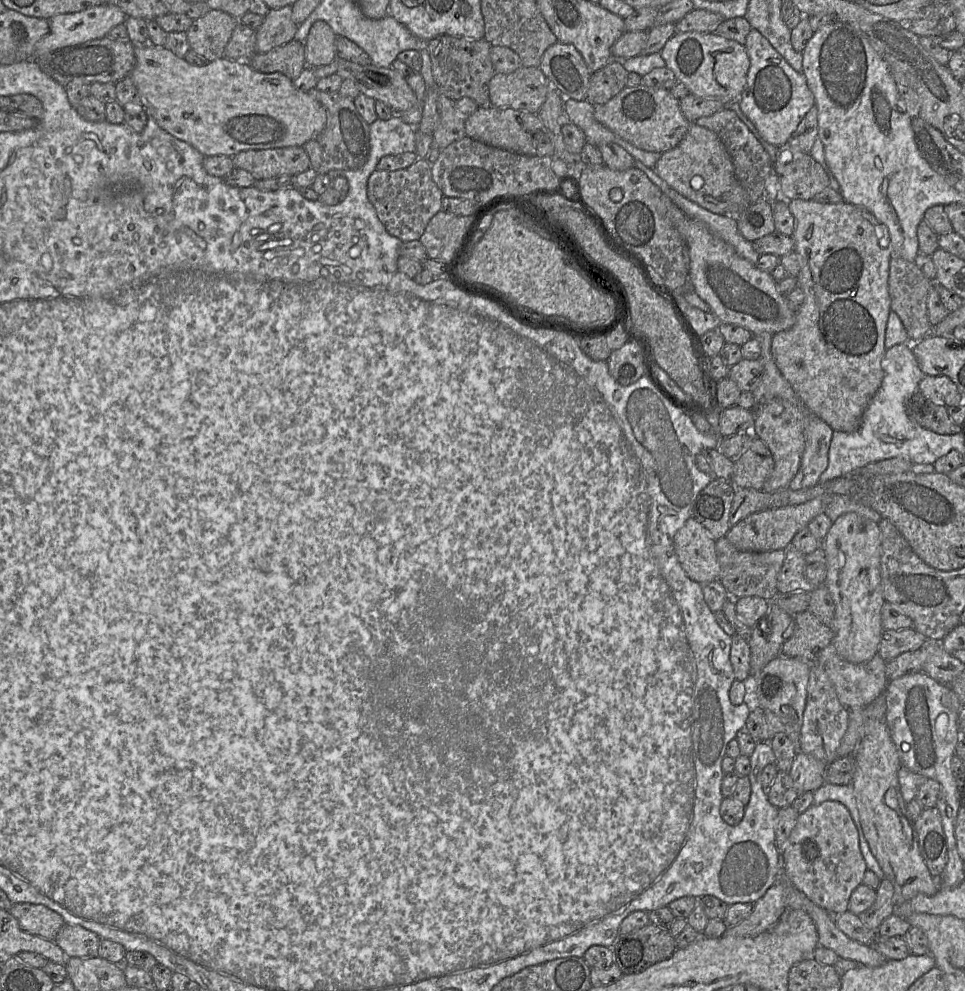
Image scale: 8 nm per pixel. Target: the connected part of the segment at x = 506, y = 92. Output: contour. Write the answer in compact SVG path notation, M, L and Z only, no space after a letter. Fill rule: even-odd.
M524 67L511 73L495 73L489 82L490 105L495 108L537 113L549 91L549 80L539 67Z

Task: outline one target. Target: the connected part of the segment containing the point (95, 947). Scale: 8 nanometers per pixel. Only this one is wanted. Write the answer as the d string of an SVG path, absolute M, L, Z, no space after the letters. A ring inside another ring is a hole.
M65 924L54 942L68 958L93 958L99 956L101 938L81 925Z

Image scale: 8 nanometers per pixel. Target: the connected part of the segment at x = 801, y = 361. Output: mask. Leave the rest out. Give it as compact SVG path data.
M796 199L788 201L788 206L795 218L794 251L801 259L797 286L803 290L805 299L794 325L773 335L771 353L783 377L813 414L834 431L854 432L884 378L881 362L886 352L885 332L891 311L889 231L872 213L845 201L820 203L814 199Z

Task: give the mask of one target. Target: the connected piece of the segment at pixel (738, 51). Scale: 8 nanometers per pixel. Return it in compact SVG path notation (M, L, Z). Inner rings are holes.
M685 32L675 33L660 52L666 67L670 69L678 82L684 84L689 93L701 98L721 101L724 105L738 101L747 81L750 60L744 45L714 33Z

